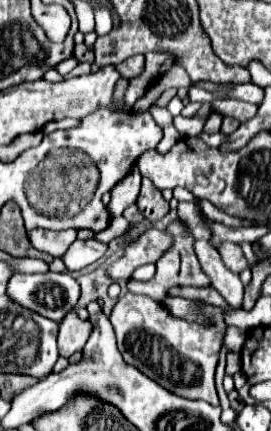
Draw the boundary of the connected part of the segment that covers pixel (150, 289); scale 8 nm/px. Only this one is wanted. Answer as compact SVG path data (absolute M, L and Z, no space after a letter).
M175 238L173 248L157 262L157 272L149 282L127 282L129 292L153 296L157 302L167 296L167 288L171 286L209 286L209 278L199 268L191 238Z

